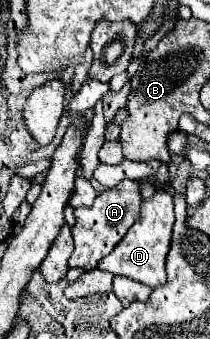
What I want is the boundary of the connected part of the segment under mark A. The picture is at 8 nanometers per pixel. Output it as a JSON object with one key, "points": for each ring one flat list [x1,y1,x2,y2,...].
{"points":[[124,179,116,187,106,189,102,195,98,195,90,209,74,209,76,225,72,227,74,253,72,253,70,261,68,261,70,267,82,267,82,269,90,271,90,269,96,267,96,263,104,255,108,255,112,251,112,247,118,245,118,241,126,235,126,231,140,217,140,205,142,205,140,189,142,189,140,181]]}

